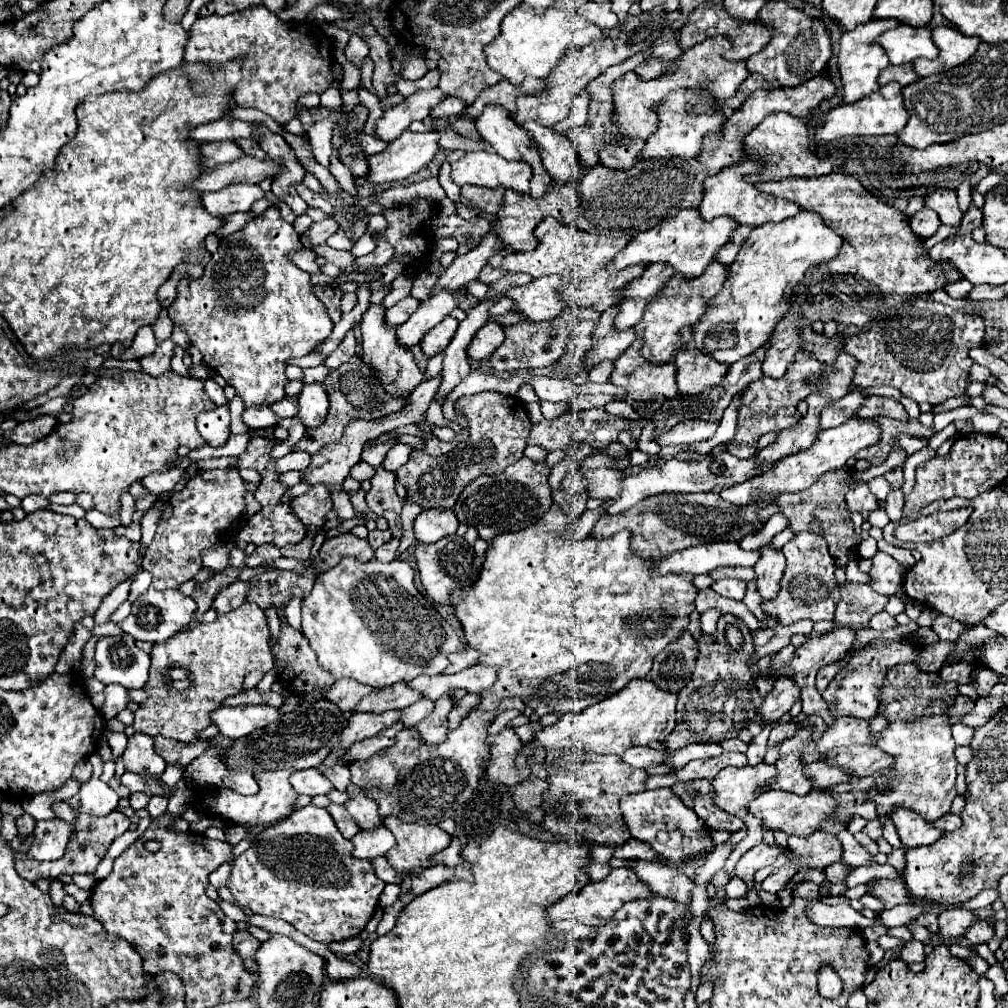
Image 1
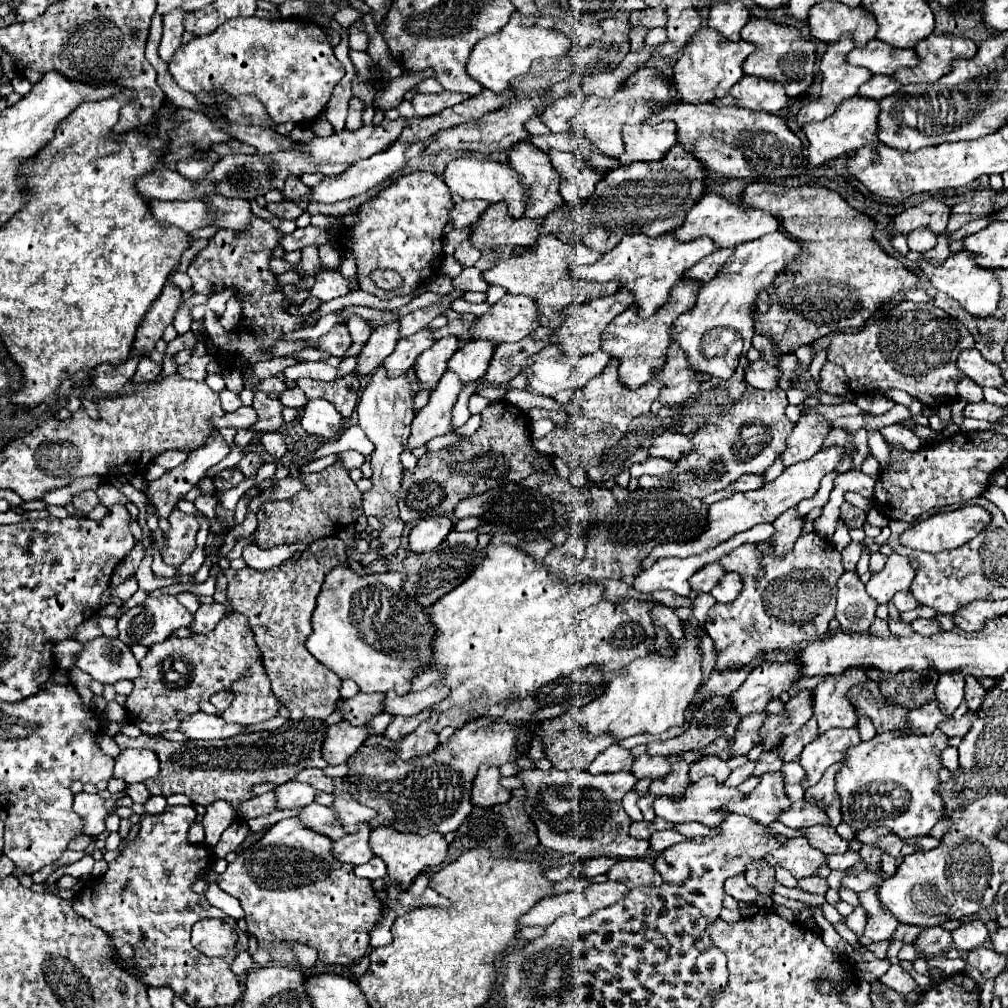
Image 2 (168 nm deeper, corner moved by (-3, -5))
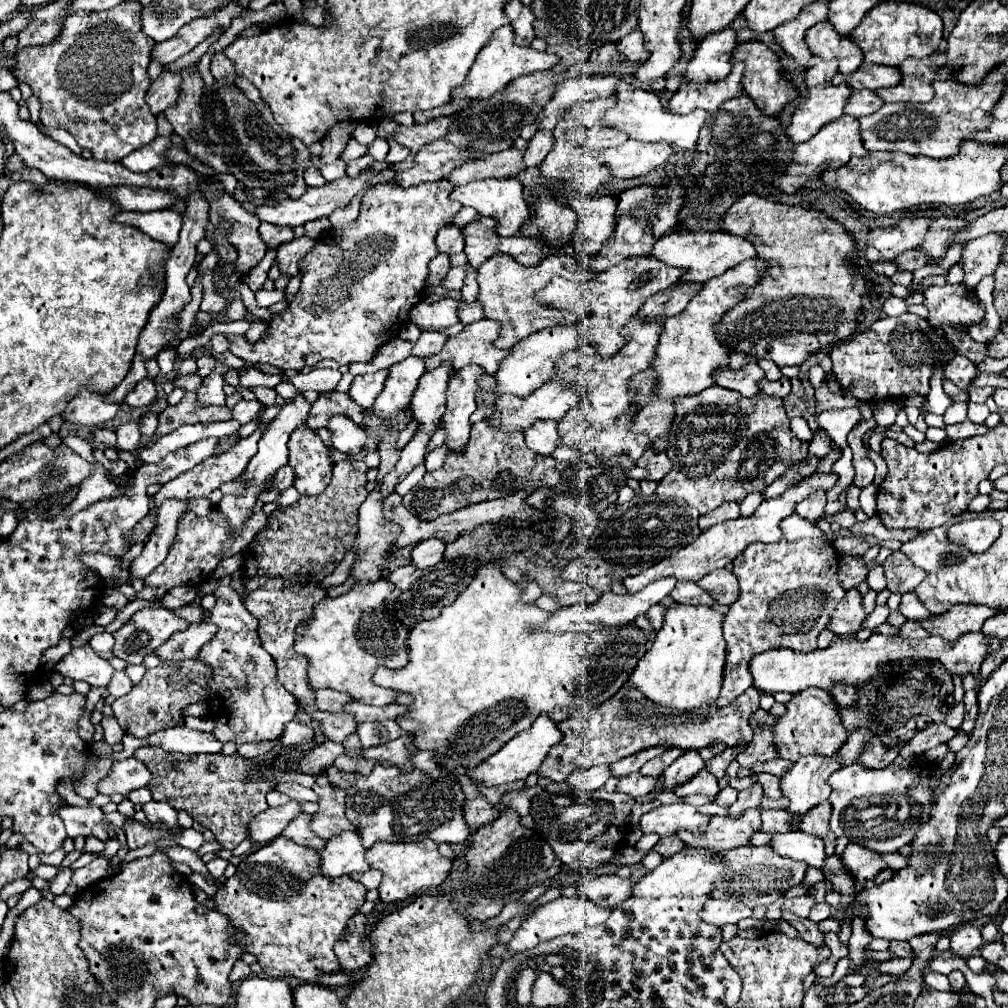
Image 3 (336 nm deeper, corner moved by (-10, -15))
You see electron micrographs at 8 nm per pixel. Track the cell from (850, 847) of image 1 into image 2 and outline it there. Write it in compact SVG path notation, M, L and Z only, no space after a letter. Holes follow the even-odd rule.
M810 826L800 830L802 836L810 842L810 846L816 846L816 850L822 850L826 856L828 854L844 854L848 852L848 842L842 840L834 828L830 826Z

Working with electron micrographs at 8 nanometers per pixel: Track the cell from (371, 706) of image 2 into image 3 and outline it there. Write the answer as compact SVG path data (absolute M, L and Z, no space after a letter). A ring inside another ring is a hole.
M319 712L317 718L323 724L323 732L337 742L343 742L347 736L355 734L357 730L357 720L351 712L337 712L337 714L329 714L329 712Z

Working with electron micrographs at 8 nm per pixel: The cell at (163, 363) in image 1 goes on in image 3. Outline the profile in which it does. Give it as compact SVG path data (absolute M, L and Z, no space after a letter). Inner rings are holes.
M145 378L145 380L141 380L141 384L137 384L137 388L133 388L125 396L125 402L133 408L145 408L155 400L155 396L157 396L157 390L155 390L153 378Z

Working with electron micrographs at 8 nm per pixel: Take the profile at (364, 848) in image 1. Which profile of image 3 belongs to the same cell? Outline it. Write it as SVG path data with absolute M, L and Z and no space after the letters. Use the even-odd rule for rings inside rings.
M343 832L341 836L327 840L327 846L319 854L323 858L321 870L333 878L353 874L343 870L363 870L363 872L371 870L371 866L365 860L365 846L357 832Z

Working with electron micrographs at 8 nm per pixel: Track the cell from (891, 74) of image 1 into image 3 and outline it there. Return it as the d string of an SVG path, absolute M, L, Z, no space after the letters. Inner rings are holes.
M859 90L853 94L853 100L849 100L849 104L845 106L845 114L851 114L855 118L861 116L869 116L873 112L877 112L885 102L879 98L877 92L873 90Z

